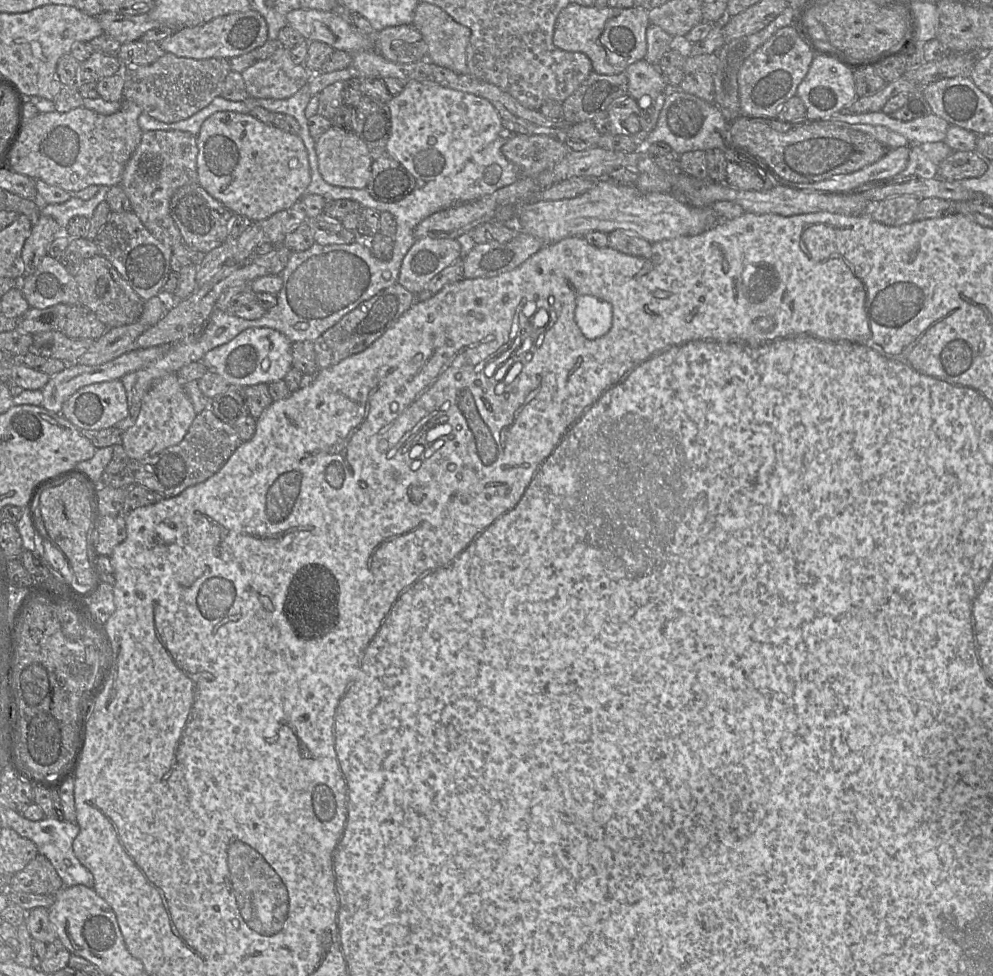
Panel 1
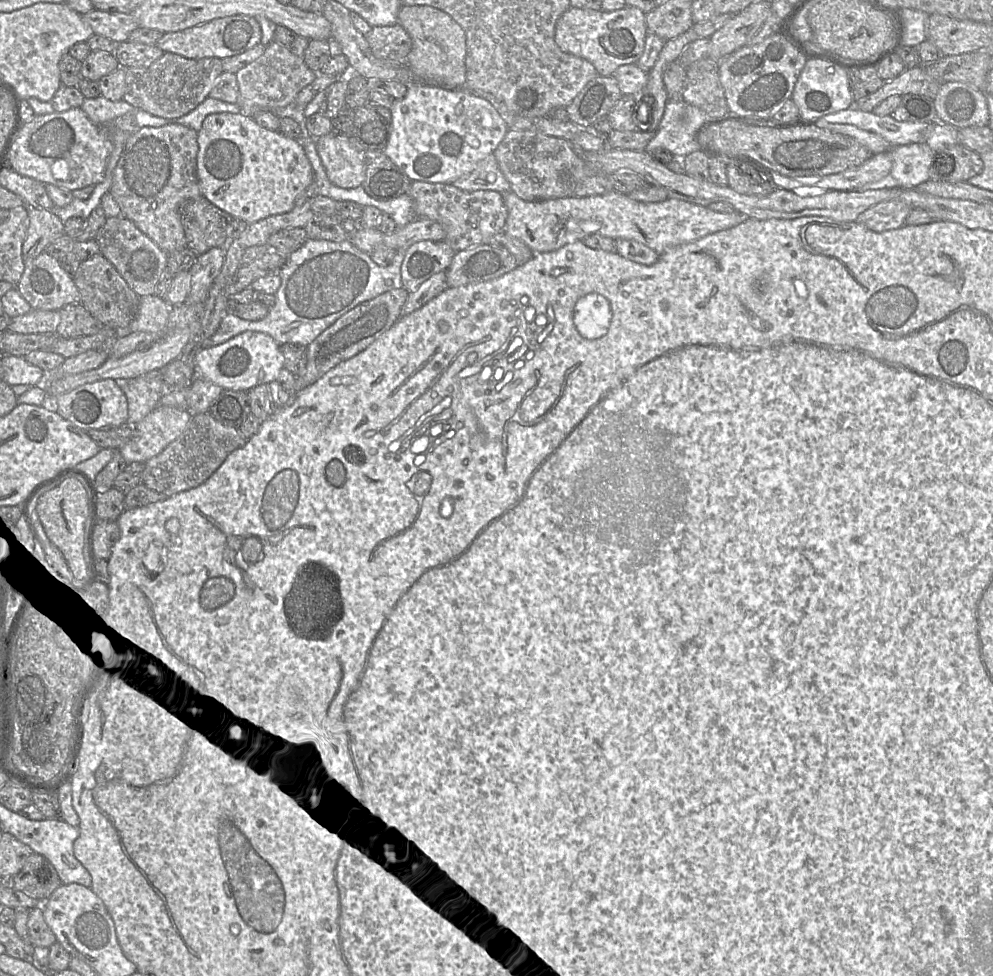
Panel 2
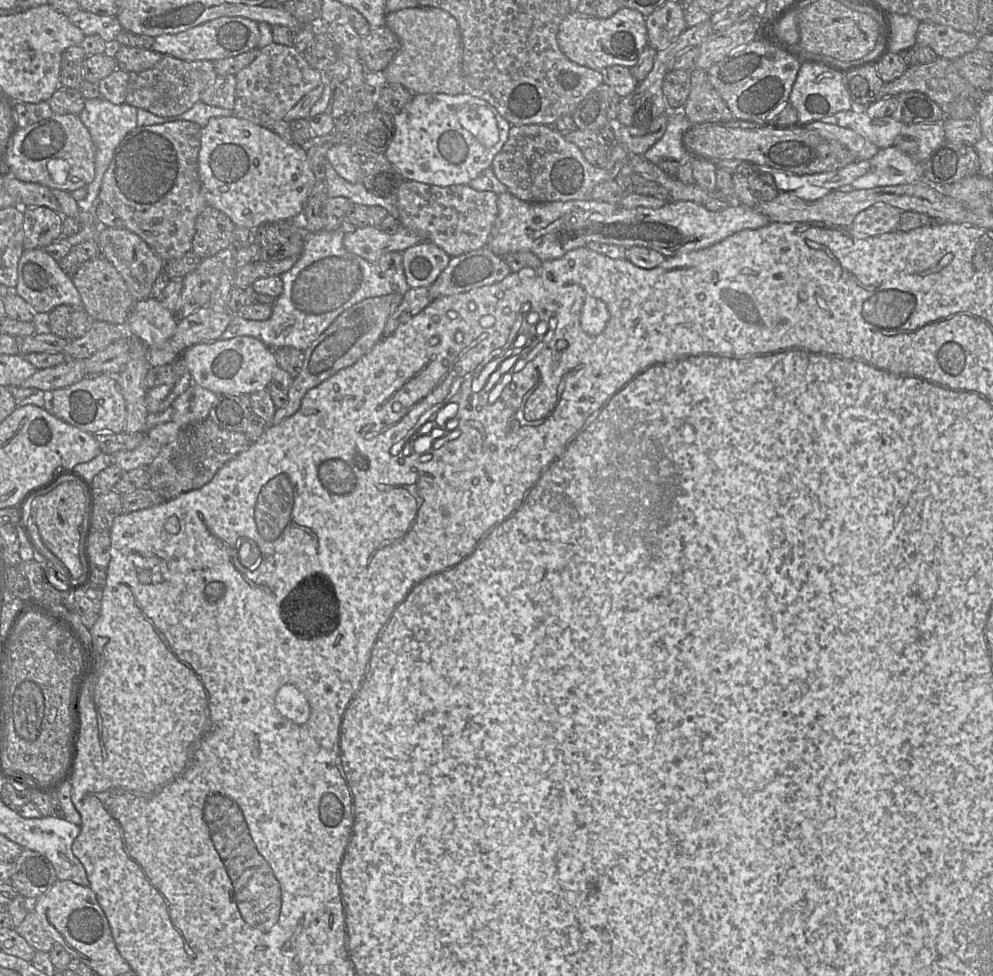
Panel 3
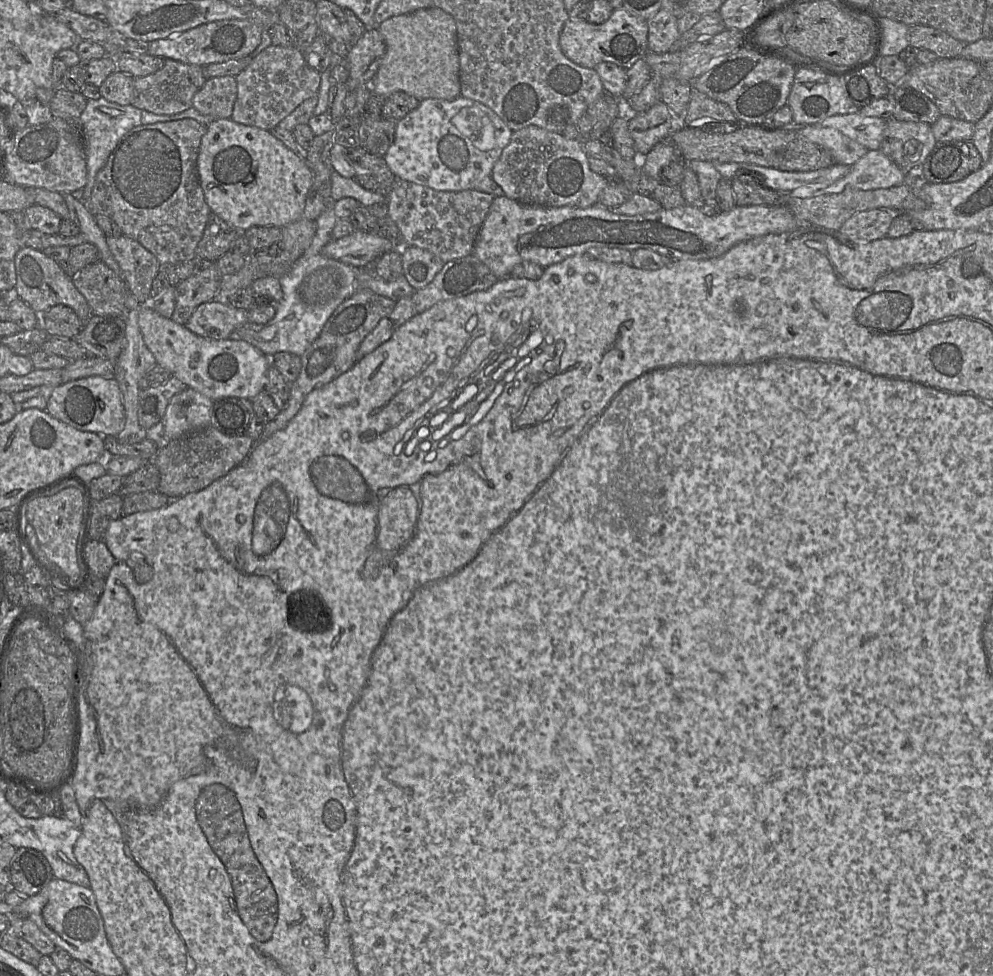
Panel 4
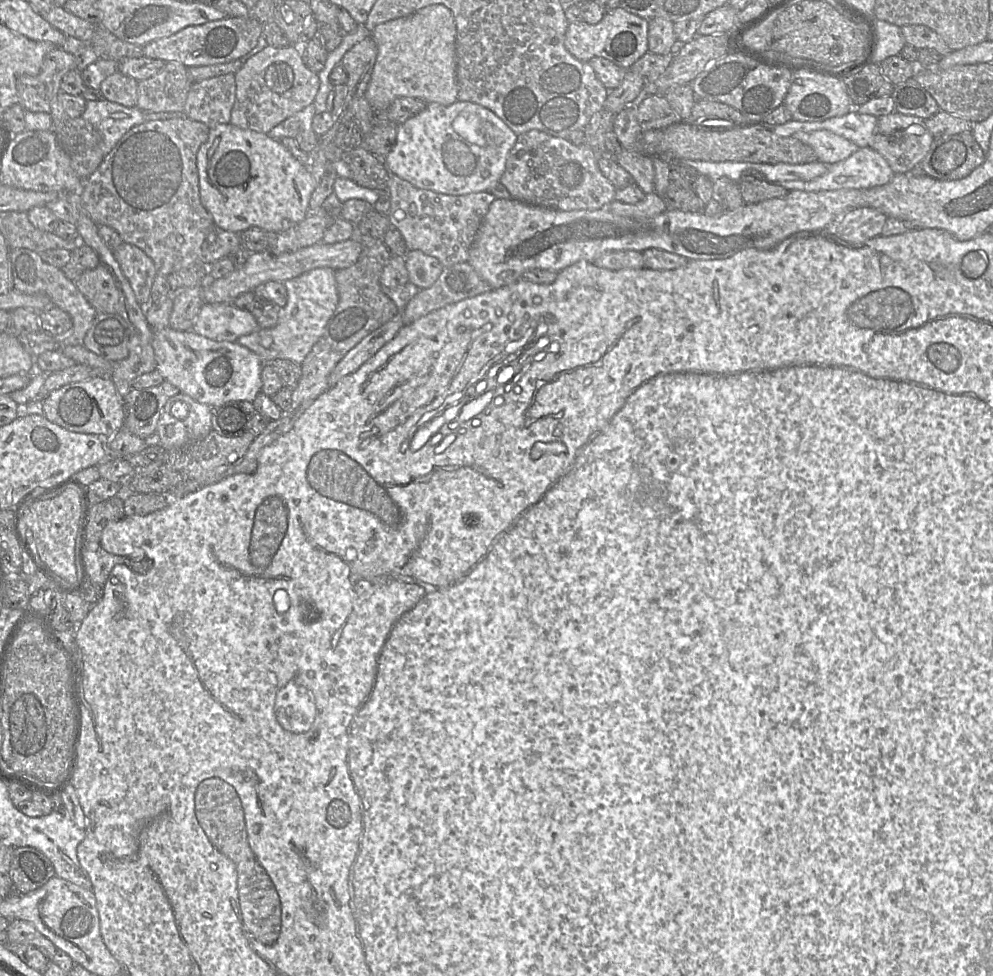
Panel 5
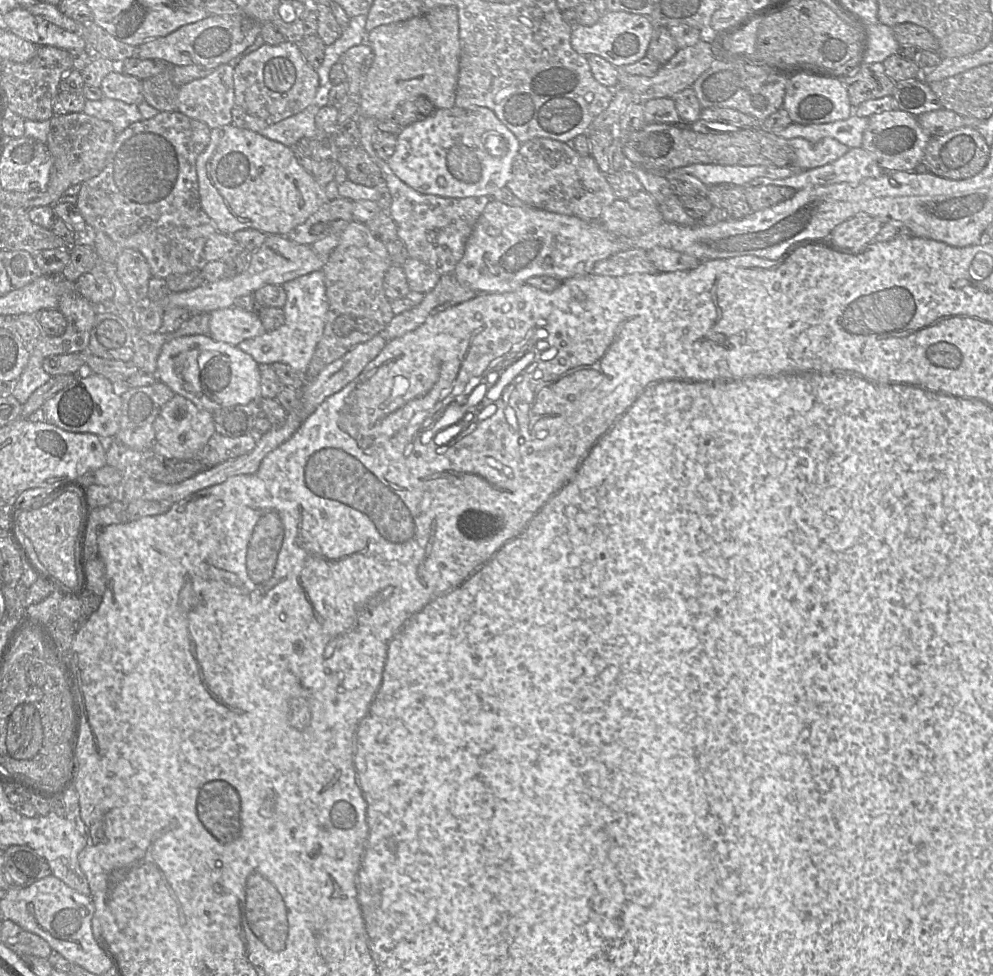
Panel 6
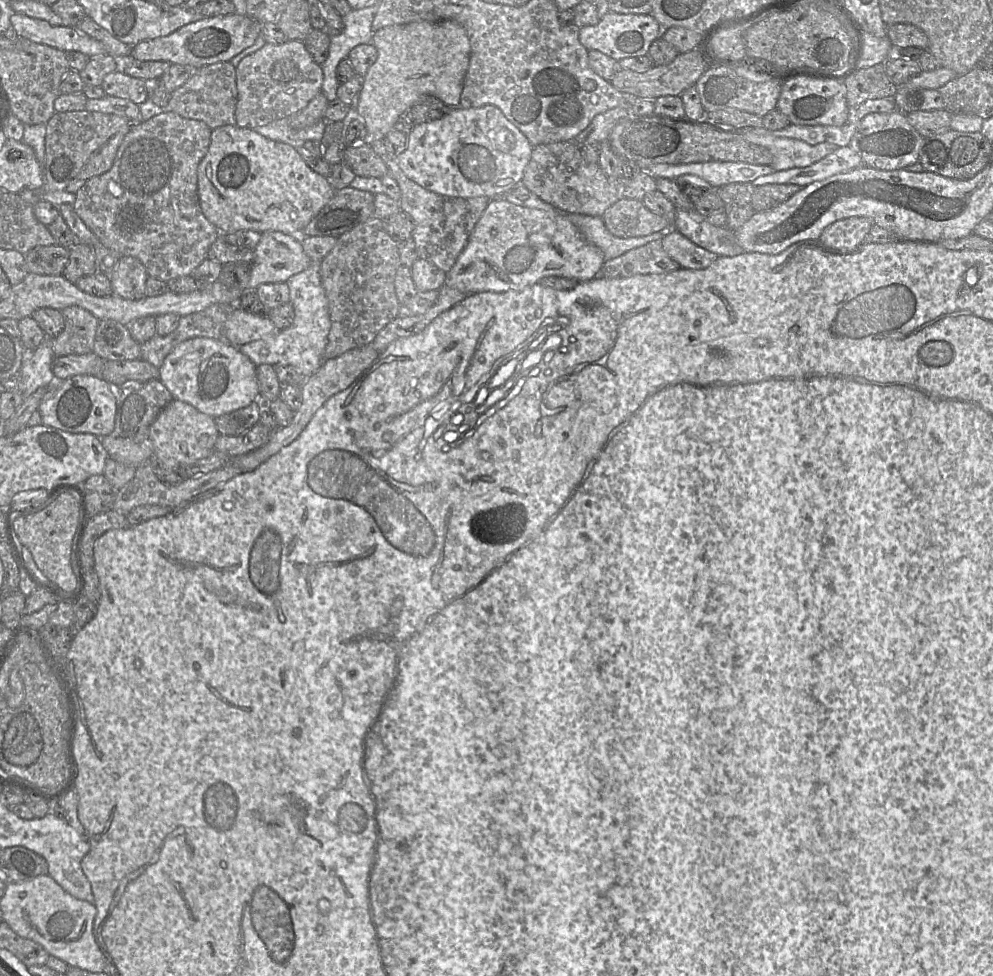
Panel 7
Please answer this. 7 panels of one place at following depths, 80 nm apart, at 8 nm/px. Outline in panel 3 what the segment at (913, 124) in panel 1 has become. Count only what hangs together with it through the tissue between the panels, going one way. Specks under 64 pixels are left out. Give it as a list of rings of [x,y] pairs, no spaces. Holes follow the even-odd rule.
[[[859,106],[859,111],[852,109],[840,111],[820,121],[849,128],[875,144],[879,149],[893,146],[895,138],[904,125],[891,116],[871,118],[865,112],[864,106]]]

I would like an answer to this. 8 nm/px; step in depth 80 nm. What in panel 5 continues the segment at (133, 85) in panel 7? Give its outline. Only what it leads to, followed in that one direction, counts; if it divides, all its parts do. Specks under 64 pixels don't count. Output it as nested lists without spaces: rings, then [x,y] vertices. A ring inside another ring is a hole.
[[[116,71],[102,81],[100,91],[106,100],[134,107],[138,99],[138,81]]]

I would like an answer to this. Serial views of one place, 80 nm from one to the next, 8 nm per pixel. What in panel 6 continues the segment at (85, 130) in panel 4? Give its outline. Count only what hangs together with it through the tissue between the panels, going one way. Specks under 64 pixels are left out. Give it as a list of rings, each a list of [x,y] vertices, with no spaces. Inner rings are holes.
[[[104,96],[97,101],[86,100],[83,112],[111,123],[117,135],[132,123],[141,121],[142,119],[153,118],[159,113],[157,109],[145,101],[142,101],[138,105],[126,104]]]

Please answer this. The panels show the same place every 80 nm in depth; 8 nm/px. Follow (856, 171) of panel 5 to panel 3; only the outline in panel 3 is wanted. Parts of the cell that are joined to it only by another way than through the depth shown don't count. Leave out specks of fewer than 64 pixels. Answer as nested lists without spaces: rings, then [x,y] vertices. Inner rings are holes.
[[[899,148],[880,149],[870,159],[870,170],[852,182],[855,189],[923,182],[923,163],[913,160]]]

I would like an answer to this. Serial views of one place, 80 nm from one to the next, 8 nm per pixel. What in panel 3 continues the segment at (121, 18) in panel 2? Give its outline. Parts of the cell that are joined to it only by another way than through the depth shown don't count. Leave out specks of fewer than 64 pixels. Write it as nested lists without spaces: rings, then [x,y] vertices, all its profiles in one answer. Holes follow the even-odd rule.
[[[80,9],[68,15],[68,18],[85,36],[99,35],[112,47],[115,45],[115,38],[123,30],[116,16],[101,16]]]

